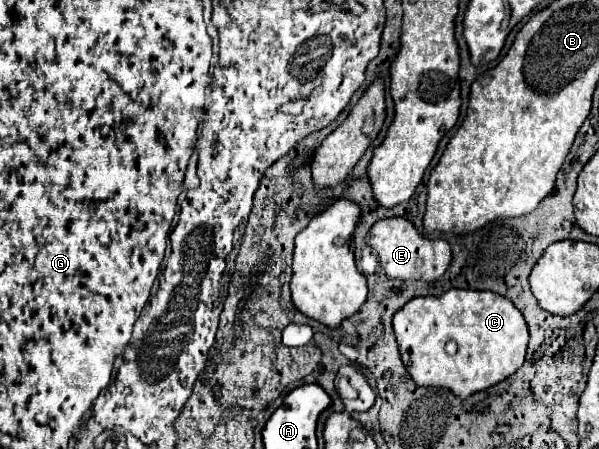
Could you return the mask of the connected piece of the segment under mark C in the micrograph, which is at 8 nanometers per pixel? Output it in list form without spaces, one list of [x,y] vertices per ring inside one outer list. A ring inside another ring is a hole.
[[[451,289],[437,297],[413,297],[395,313],[393,331],[411,379],[425,387],[451,389],[457,397],[469,397],[513,375],[525,361],[529,341],[523,315],[491,291]],[[447,341],[457,343],[455,355],[445,351]]]

